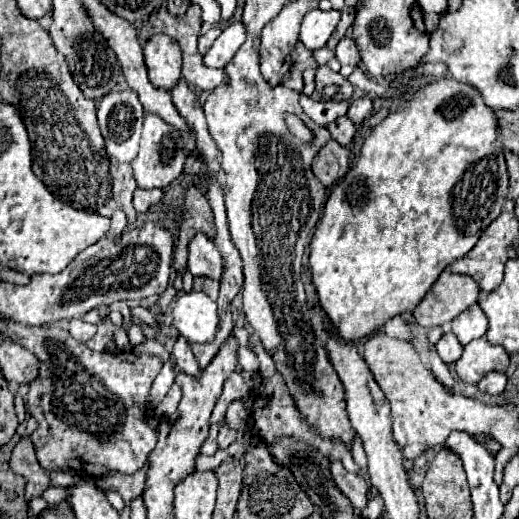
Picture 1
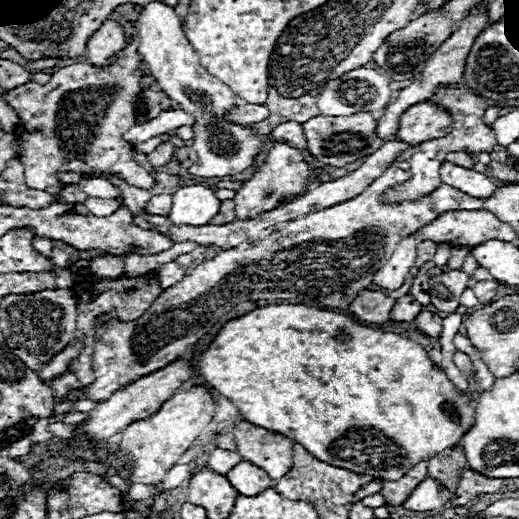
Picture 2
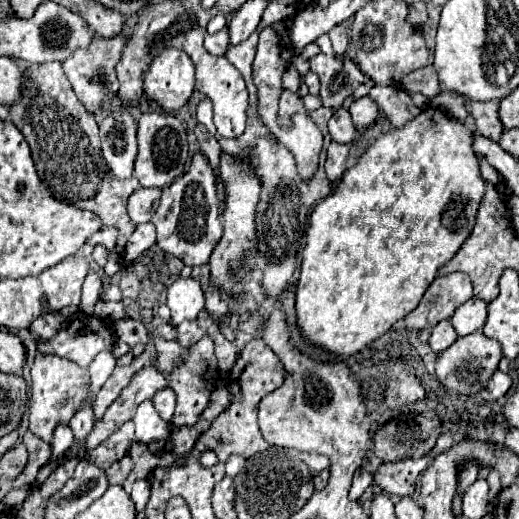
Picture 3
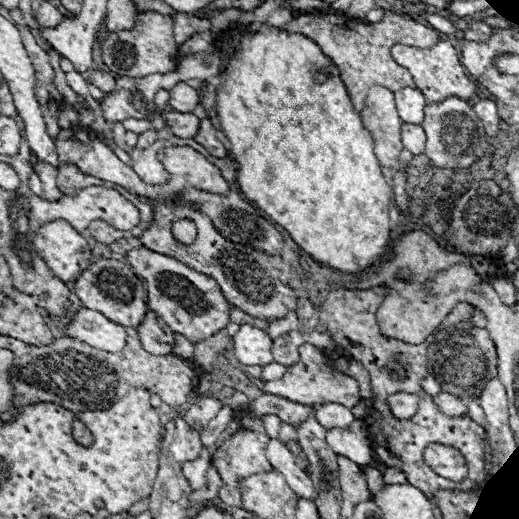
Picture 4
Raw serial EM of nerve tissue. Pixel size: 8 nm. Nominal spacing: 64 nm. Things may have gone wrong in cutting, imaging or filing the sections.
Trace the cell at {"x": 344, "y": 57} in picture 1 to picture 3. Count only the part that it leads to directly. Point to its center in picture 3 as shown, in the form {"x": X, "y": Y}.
{"x": 339, "y": 36}

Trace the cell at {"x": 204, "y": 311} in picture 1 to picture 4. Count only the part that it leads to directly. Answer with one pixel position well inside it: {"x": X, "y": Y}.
{"x": 252, "y": 346}

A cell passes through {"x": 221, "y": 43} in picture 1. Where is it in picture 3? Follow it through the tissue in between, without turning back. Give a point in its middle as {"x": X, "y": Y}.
{"x": 246, "y": 21}

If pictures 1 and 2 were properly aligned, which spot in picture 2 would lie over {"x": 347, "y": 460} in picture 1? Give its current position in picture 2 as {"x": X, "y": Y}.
{"x": 85, "y": 392}

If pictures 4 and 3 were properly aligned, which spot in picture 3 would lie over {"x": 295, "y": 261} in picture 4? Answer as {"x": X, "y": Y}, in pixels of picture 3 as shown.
{"x": 276, "y": 291}

